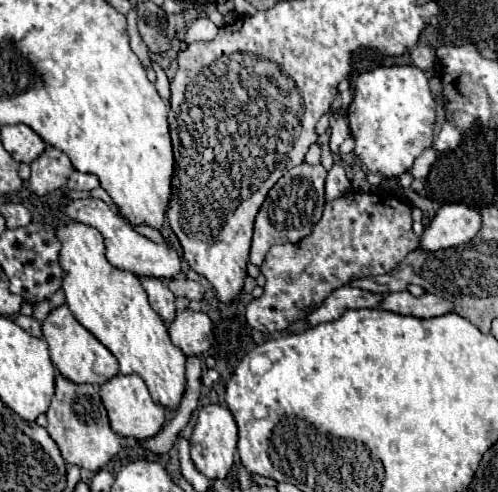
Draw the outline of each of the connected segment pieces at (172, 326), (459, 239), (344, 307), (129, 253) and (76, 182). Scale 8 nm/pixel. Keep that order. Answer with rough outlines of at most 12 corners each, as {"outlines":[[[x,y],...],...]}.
{"outlines":[[[177,311],[169,335],[185,355],[211,345],[211,319]],[[443,205],[419,237],[437,251],[471,241],[481,215]],[[351,287],[335,289],[305,323],[335,321],[349,309],[375,309],[381,293]],[[95,197],[63,213],[95,227],[107,261],[137,277],[171,279],[181,259],[139,235]],[[73,171],[67,187],[93,191],[99,187],[95,175]]]}

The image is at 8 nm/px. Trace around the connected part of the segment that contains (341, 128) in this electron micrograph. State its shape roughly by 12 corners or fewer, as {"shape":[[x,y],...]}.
{"shape":[[337,117],[331,125],[329,147],[335,153],[349,137],[347,117]]}

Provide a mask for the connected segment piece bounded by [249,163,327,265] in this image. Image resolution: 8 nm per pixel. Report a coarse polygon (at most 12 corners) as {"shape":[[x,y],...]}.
{"shape":[[301,163],[263,201],[251,243],[261,265],[321,219],[327,171]]}

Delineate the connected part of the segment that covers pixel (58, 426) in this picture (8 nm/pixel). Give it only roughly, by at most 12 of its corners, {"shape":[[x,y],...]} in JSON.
{"shape":[[57,375],[47,433],[67,465],[95,473],[123,439],[97,385]]}

